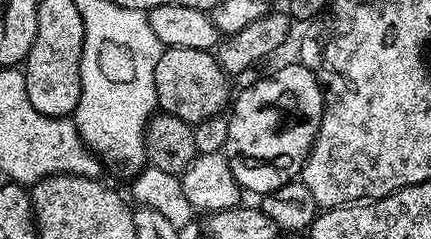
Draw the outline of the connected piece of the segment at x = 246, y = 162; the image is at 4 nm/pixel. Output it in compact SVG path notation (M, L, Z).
M293 61L289 67L280 67L273 73L269 79L260 79L257 83L252 83L240 96L233 98L230 103L230 112L227 116L229 125L229 137L226 139L223 154L228 159L230 169L236 178L237 185L245 192L253 191L256 197L263 197L270 194L271 191L277 191L282 185L293 182L299 176L300 170L304 168L304 162L308 160L308 155L312 152L312 146L316 140L316 134L320 131L320 122L322 121L322 113L324 112L324 91L320 88L320 82L314 77L314 73L310 68L305 67L299 61Z

